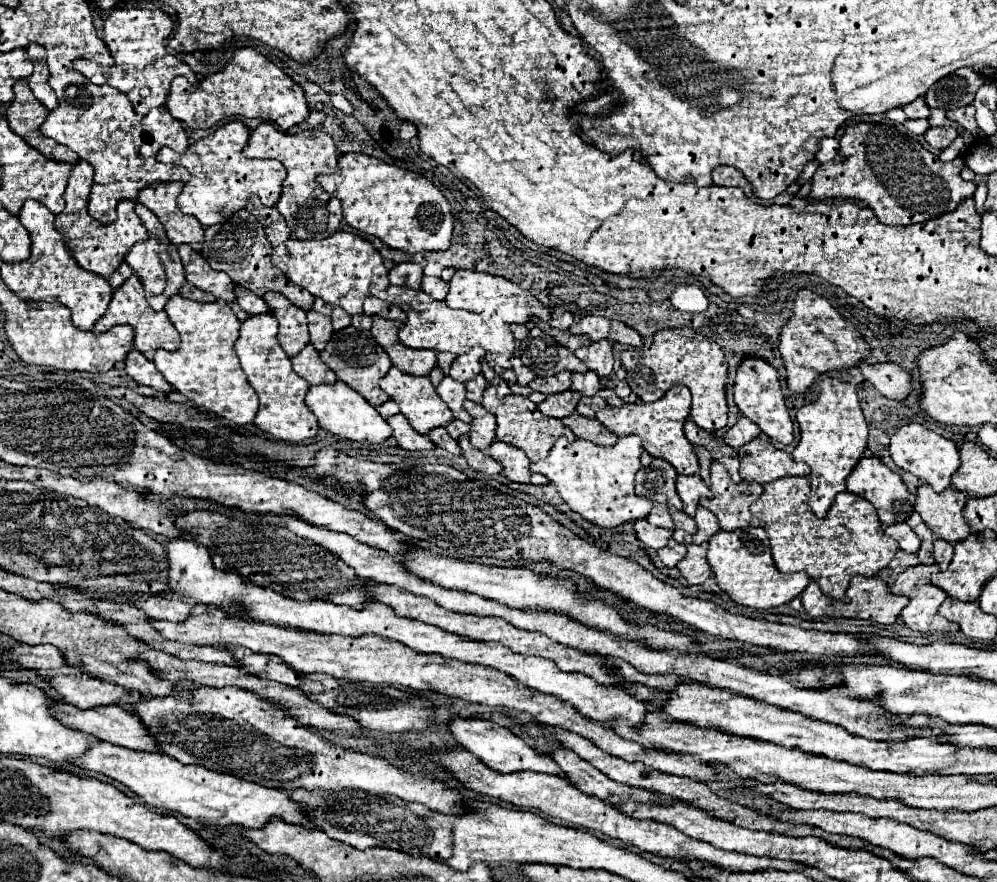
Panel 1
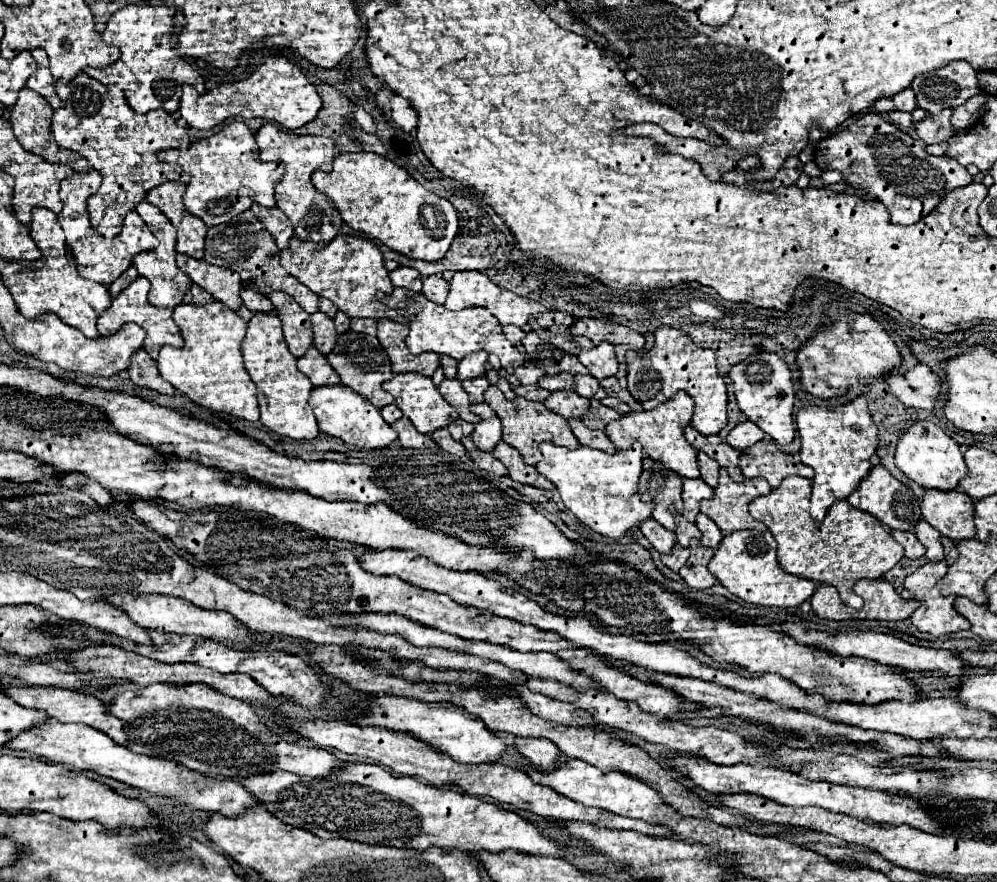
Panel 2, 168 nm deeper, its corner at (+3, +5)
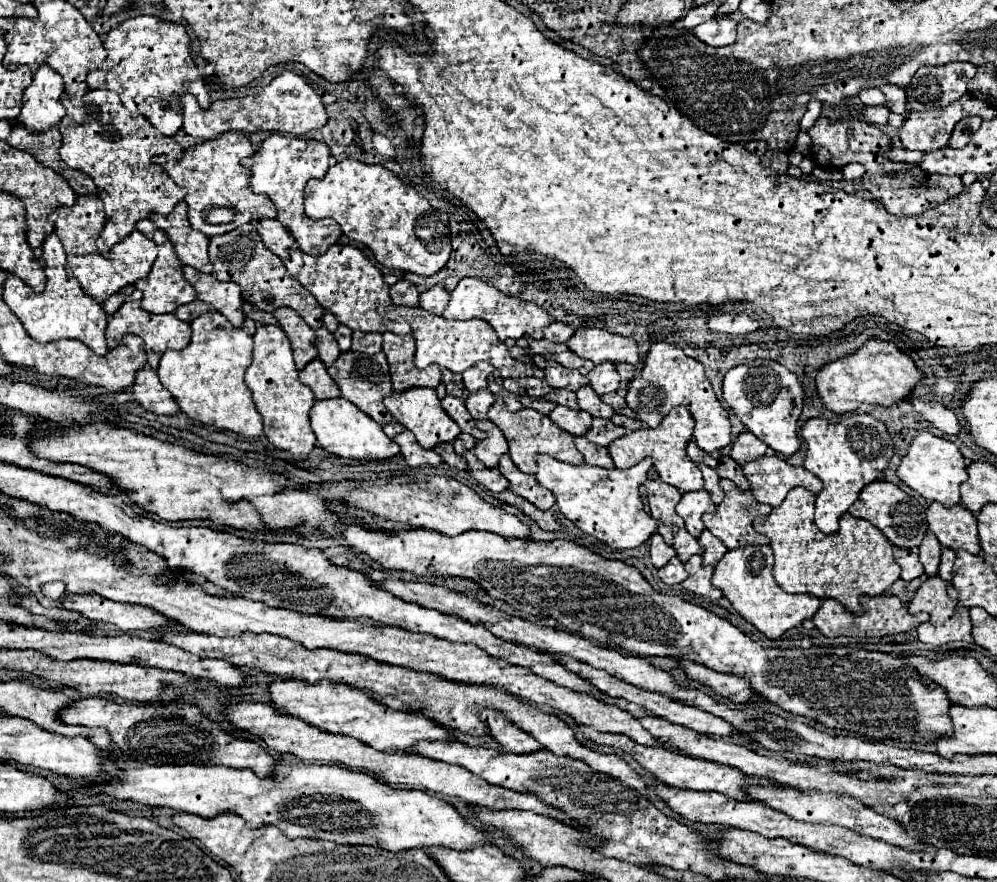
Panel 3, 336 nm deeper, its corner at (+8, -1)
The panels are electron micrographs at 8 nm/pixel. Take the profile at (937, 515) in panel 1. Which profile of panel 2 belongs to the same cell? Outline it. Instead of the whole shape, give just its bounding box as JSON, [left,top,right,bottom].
[921,489,973,541]

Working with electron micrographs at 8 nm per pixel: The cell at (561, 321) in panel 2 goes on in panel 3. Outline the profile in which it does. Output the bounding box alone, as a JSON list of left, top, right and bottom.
[544,323,574,343]

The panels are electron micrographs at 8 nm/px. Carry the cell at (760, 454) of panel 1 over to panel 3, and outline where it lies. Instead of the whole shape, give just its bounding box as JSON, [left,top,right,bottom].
[742,455,822,507]

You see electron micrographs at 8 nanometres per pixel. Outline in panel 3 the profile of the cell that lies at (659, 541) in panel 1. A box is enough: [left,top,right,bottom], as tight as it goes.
[648,533,676,569]

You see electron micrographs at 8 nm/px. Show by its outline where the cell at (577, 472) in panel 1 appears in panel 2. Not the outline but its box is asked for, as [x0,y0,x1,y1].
[535,443,653,539]

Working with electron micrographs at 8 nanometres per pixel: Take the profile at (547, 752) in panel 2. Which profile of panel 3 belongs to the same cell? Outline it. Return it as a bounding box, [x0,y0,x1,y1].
[480,709,540,753]

